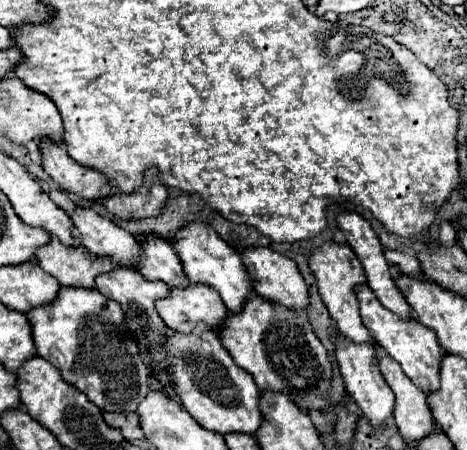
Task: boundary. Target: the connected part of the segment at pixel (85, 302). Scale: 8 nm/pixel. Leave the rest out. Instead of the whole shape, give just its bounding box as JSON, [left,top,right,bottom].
[27,288,149,412]

